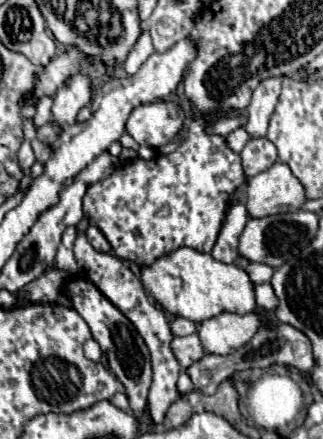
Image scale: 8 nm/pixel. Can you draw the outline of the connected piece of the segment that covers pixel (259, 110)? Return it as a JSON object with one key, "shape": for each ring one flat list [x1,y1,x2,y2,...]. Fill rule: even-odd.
{"shape":[[280,77,264,79,258,85,258,89,254,89,252,101,248,105,248,123,244,125,244,129,252,139,266,137,268,133,268,123,280,97,280,81,282,81]]}

